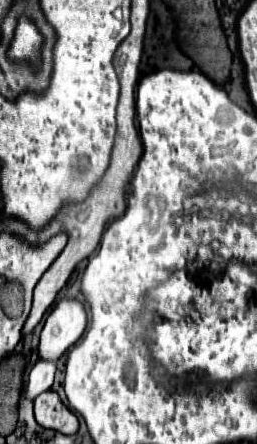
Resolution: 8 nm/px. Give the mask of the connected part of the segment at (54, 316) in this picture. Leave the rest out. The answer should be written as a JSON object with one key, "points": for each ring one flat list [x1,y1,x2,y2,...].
{"points":[[60,299,46,317,44,329,40,333,40,359,56,361,60,355,64,355,66,349,82,337,86,323,88,315,78,299]]}

